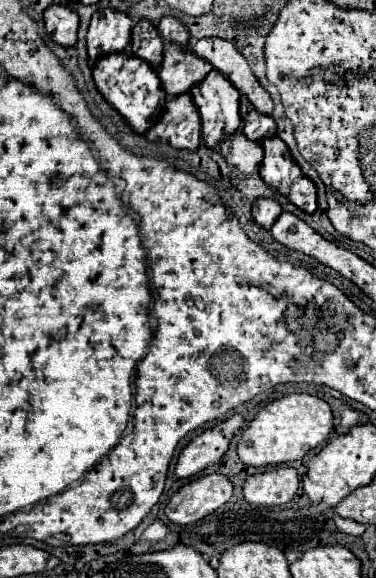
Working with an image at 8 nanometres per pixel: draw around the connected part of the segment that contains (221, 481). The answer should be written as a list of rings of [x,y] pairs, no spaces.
[[[205,474],[179,488],[169,504],[165,516],[175,524],[193,524],[219,506],[223,506],[233,494],[231,482],[223,474]]]

